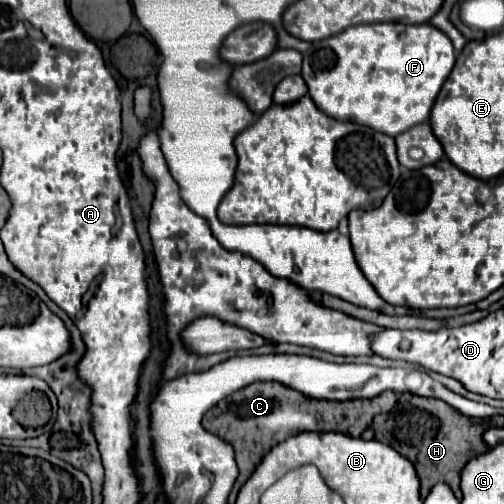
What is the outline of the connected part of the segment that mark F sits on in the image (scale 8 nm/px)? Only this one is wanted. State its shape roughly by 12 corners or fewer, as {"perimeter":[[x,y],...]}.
{"perimeter":[[437,27],[315,41],[303,79],[329,117],[385,135],[427,121],[455,65]]}

